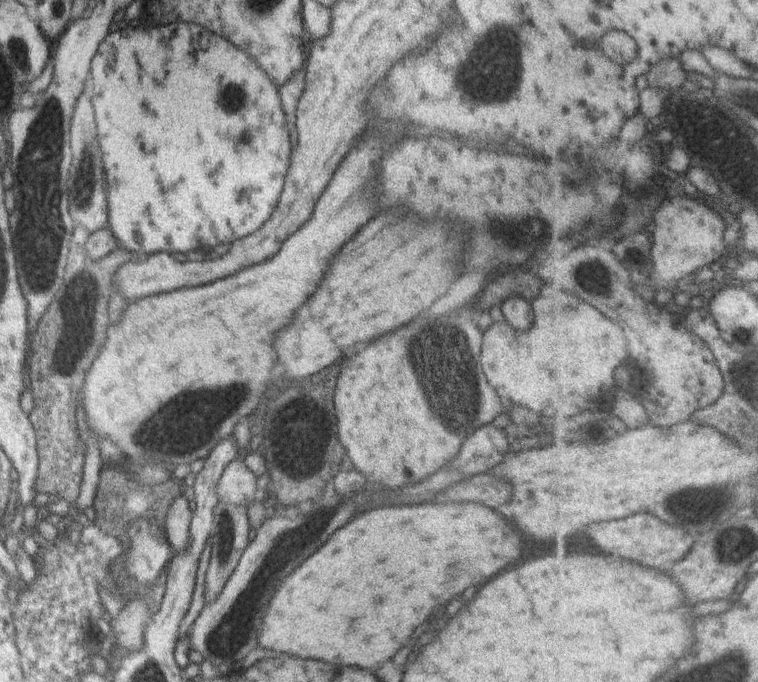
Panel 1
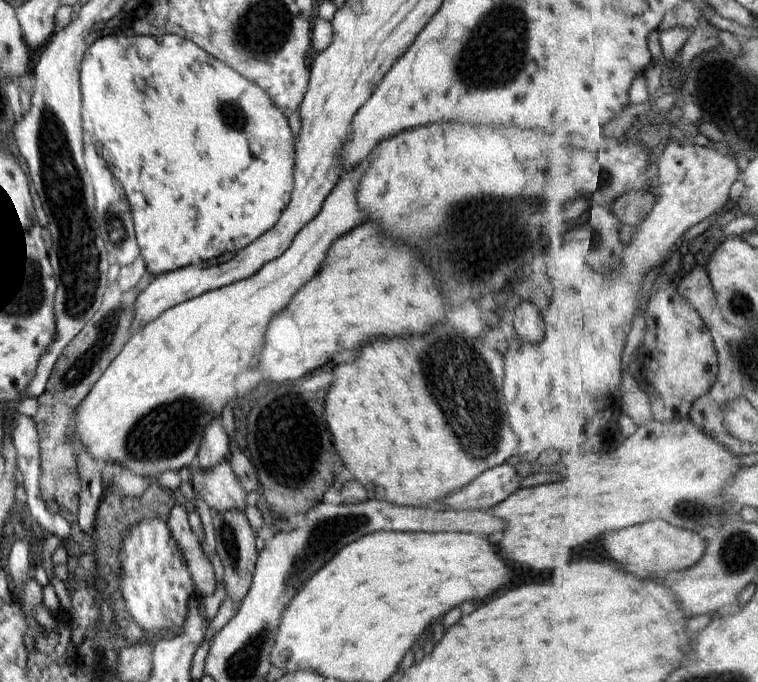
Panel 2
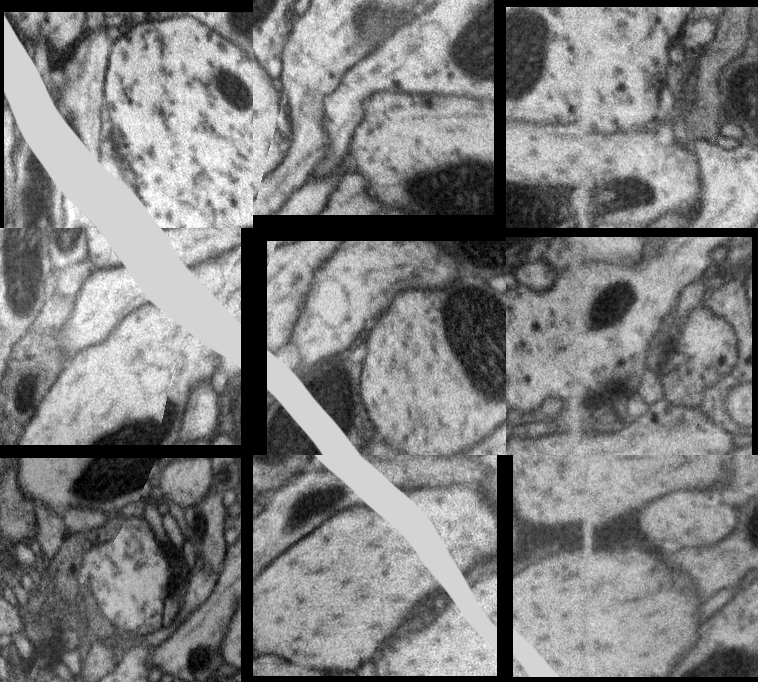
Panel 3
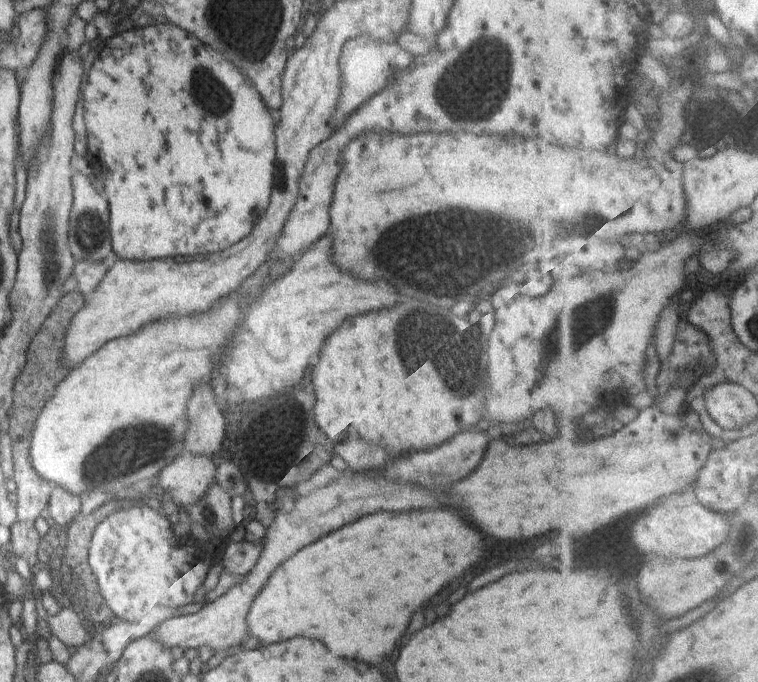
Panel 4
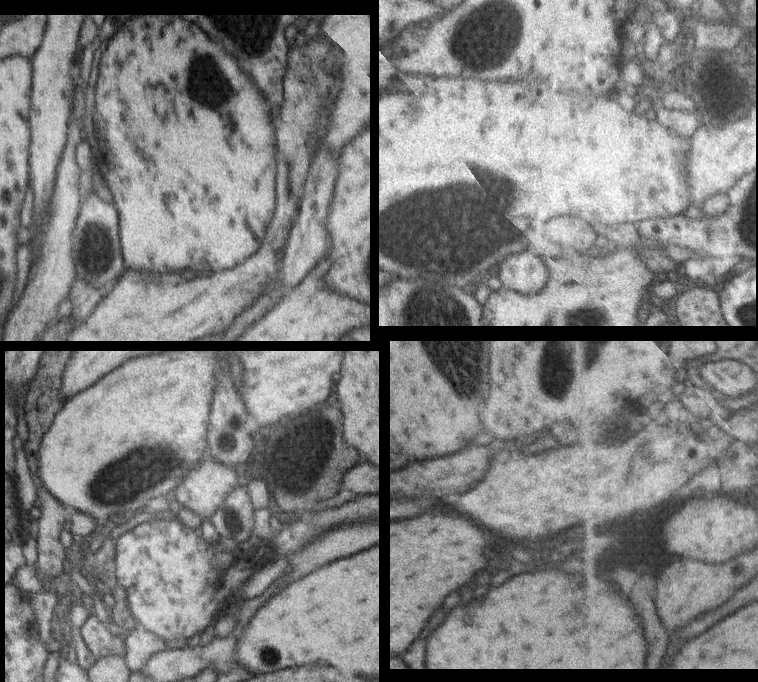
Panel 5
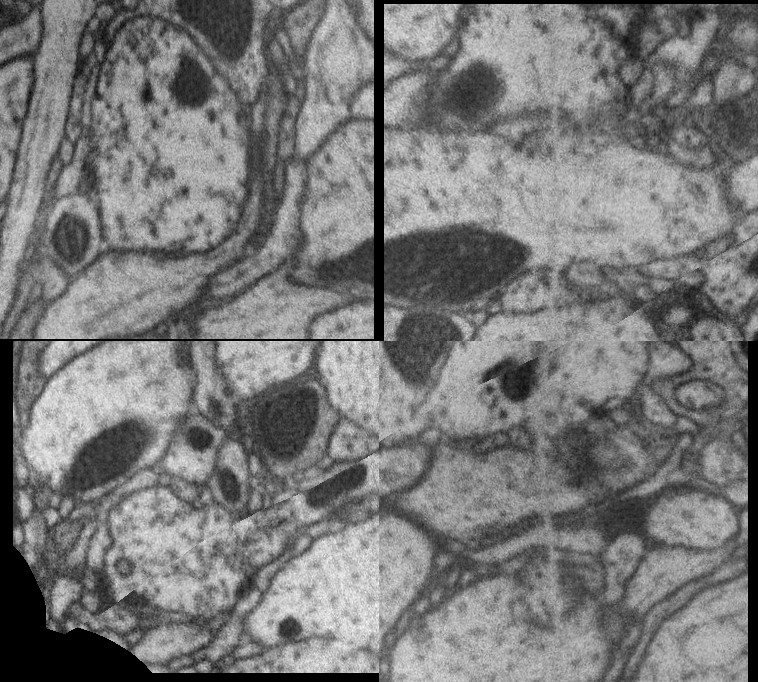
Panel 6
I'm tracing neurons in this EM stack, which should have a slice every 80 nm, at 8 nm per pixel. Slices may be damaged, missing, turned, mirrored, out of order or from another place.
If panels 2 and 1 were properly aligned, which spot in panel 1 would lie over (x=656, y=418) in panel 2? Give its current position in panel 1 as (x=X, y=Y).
(x=656, y=421)

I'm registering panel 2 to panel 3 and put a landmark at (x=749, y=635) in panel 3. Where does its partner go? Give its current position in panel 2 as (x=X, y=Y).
(x=720, y=661)

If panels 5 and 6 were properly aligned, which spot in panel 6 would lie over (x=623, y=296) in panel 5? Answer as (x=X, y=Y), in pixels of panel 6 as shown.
(x=643, y=324)

